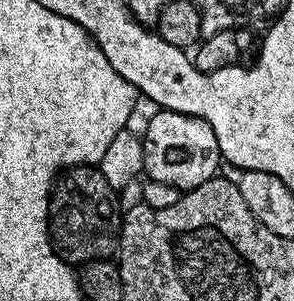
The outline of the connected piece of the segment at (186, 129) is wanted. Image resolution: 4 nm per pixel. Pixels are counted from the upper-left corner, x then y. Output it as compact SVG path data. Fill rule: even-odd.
M176 111L154 112L156 115L147 123L147 132L142 132L143 171L147 179L173 185L179 192L192 191L197 185L216 178L215 171L221 164L217 137L203 119L182 115Z

